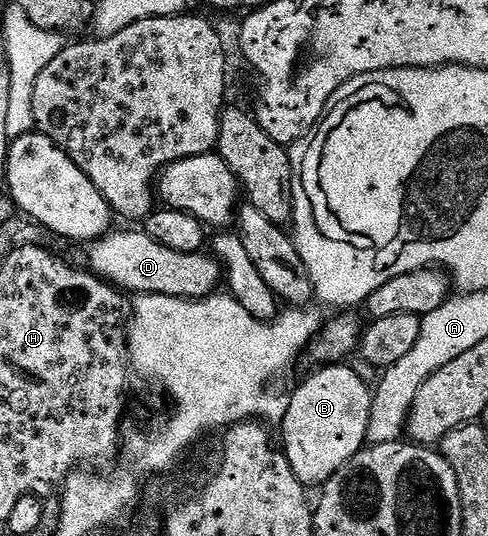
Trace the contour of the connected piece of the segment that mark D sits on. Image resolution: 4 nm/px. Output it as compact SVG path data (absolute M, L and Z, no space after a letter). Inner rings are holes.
M111 230L85 248L89 270L123 292L139 295L167 295L177 299L204 299L219 290L224 272L213 254L205 250L178 253L157 243L145 230Z

